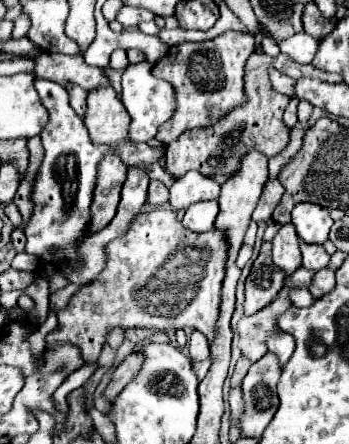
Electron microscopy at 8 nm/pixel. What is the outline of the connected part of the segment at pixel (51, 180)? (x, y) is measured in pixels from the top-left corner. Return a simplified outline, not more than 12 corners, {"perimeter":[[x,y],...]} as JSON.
{"perimeter":[[37,79],[49,109],[25,251],[49,291],[69,285],[103,155],[65,87]]}

